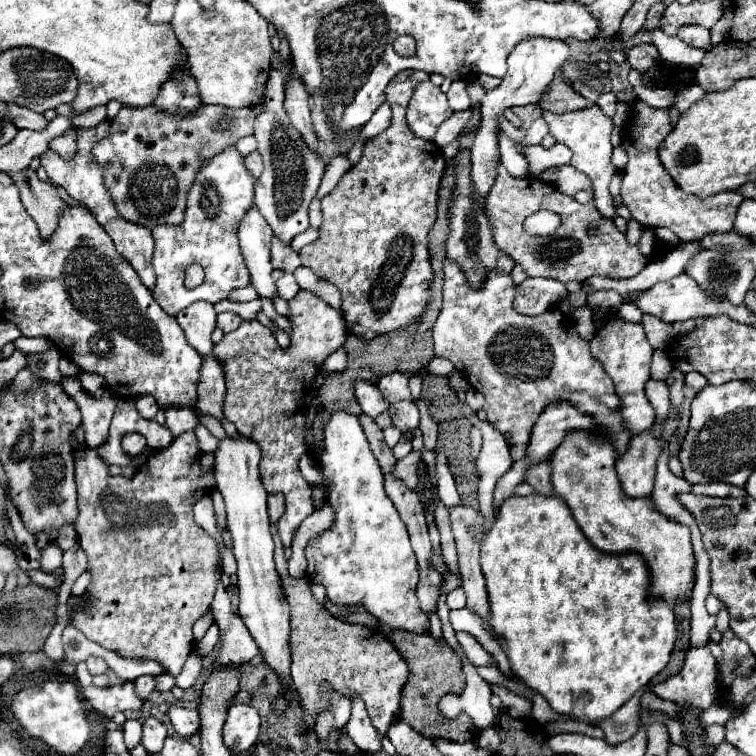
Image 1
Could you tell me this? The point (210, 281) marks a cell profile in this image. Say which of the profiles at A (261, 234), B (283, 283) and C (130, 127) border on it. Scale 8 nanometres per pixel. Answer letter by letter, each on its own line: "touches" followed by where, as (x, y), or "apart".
A: touches (239, 245)
B: apart
C: touches (188, 190)

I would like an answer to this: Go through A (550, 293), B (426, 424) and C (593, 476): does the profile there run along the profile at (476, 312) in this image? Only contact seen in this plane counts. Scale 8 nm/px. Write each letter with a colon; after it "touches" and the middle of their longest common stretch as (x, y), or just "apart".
A: touches (525, 313)
B: apart
C: touches (611, 444)

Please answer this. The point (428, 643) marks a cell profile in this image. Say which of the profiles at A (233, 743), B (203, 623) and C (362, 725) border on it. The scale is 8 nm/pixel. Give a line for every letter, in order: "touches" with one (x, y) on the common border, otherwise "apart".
A: apart
B: apart
C: apart

